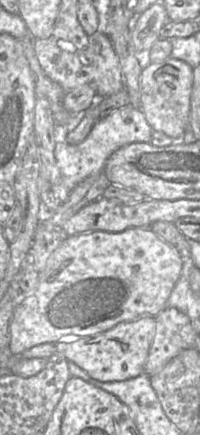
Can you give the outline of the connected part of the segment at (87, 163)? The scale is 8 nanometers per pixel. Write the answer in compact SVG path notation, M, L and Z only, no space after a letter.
M128 104L116 109L98 121L80 144L72 145L67 142L56 142L54 155L64 186L72 191L87 177L103 171L106 161L116 150L128 144L139 142L151 142L154 146L166 147L183 144L183 136L173 138L163 132L153 131L140 107Z

